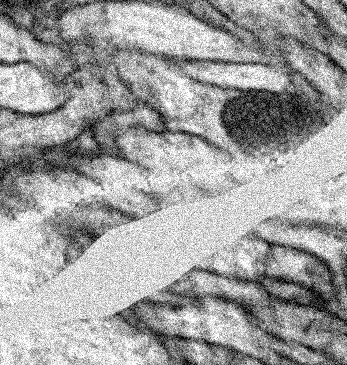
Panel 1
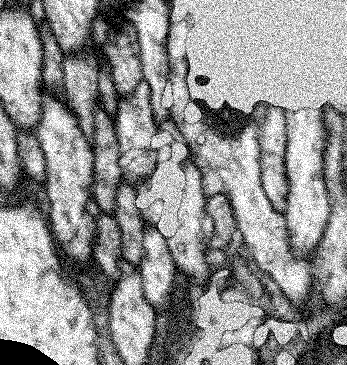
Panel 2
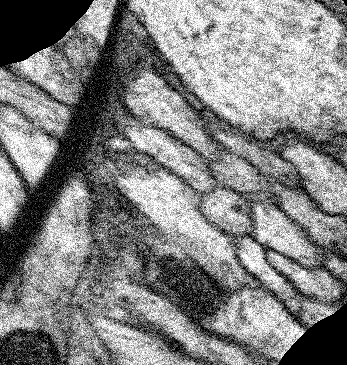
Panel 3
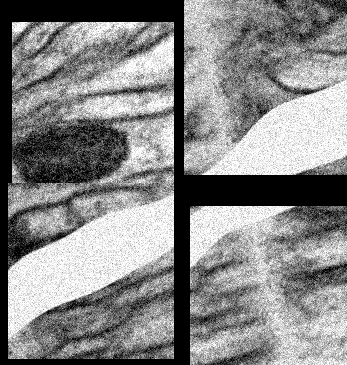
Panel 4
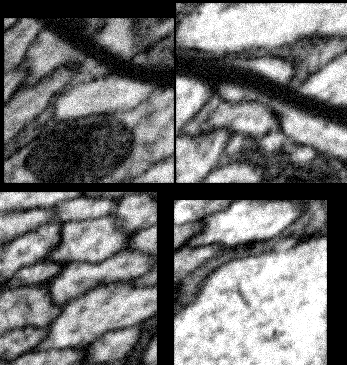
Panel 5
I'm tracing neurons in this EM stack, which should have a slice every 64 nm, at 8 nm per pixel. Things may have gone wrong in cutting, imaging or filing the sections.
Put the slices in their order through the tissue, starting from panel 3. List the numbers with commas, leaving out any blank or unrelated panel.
3, 5, 1, 4, 2

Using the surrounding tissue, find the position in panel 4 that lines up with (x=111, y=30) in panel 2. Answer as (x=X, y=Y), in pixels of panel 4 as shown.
(x=25, y=241)

